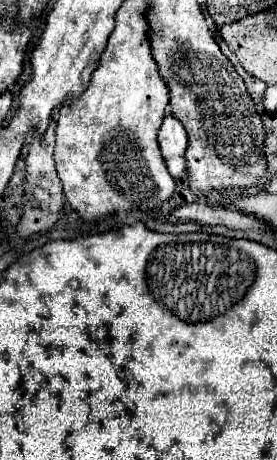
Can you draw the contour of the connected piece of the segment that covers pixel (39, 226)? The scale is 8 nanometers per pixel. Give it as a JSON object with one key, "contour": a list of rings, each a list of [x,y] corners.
{"contour":[[[55,118],[51,120],[47,132],[41,138],[35,138],[35,142],[31,142],[29,146],[29,154],[25,158],[25,192],[23,192],[23,214],[21,220],[17,224],[17,236],[19,238],[29,238],[31,234],[37,232],[49,232],[55,222],[61,218],[61,212],[65,208],[65,198],[63,198],[63,190],[61,190],[61,180],[57,176],[55,170],[55,162],[53,162],[53,144],[55,144]]]}

